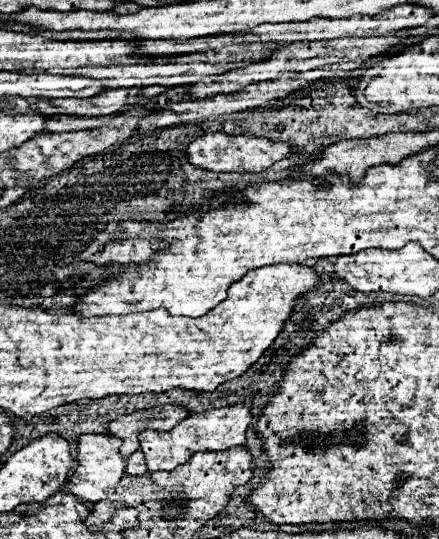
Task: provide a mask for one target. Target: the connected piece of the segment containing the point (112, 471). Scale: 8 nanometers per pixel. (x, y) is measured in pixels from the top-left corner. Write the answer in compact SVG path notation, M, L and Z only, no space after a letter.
M98 434L80 436L78 438L78 456L76 456L78 466L66 484L66 492L74 494L78 500L86 504L94 504L98 500L108 498L114 492L120 478L124 476L124 468L126 468L126 460L118 452L120 446L122 446L122 440L114 436L98 436Z

